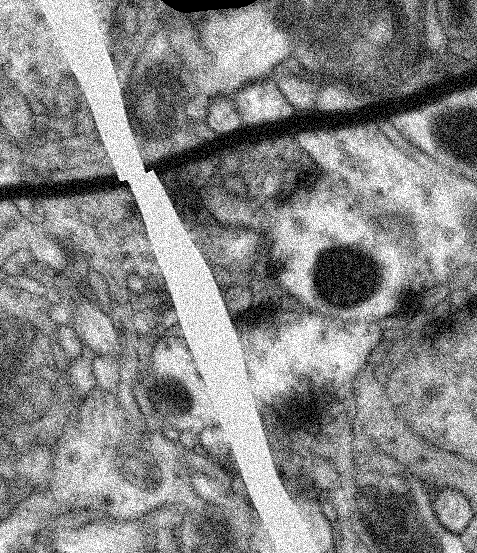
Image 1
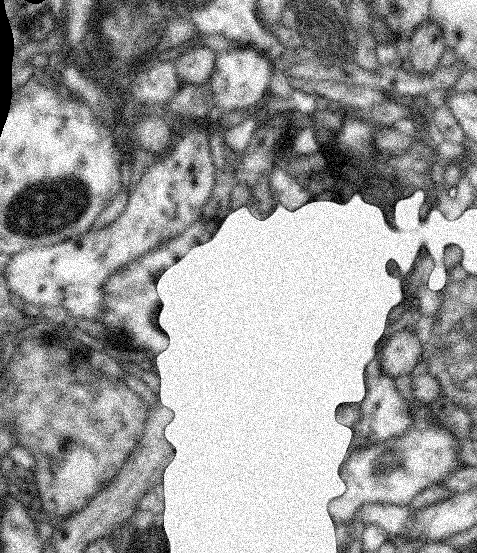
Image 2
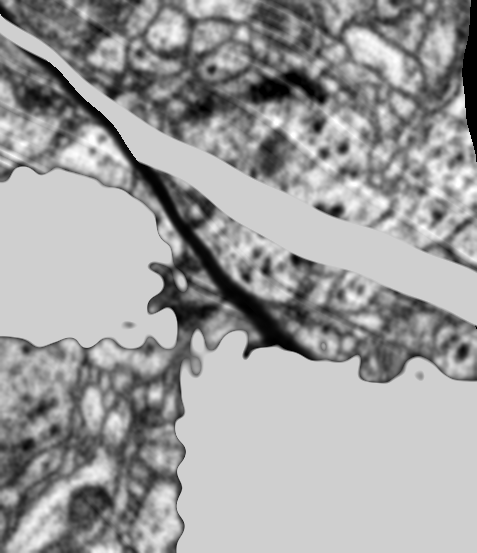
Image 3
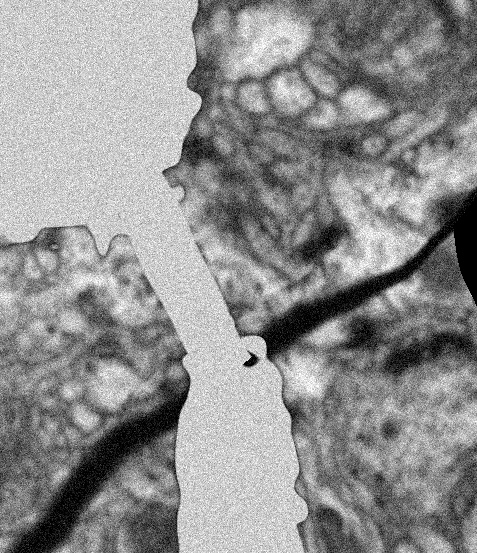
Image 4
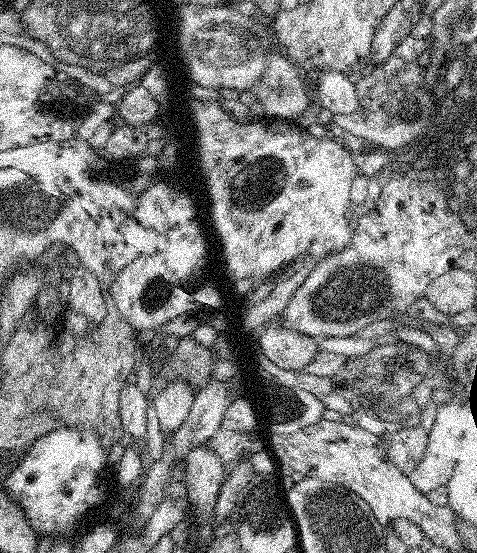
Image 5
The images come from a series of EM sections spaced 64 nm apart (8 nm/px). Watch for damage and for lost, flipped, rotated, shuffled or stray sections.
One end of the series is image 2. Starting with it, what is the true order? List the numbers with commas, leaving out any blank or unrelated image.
2, 1, 4, 3, 5

